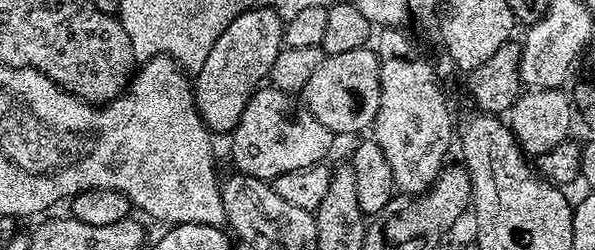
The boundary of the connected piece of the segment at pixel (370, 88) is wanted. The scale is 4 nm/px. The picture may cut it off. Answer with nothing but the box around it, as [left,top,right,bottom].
[302,47,380,134]

